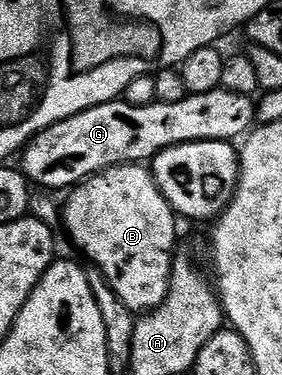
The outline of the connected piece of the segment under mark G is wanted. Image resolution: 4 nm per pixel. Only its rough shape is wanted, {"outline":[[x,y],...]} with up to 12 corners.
{"outline":[[254,97],[109,100],[47,126],[19,168],[72,190],[165,148],[236,141]]}

